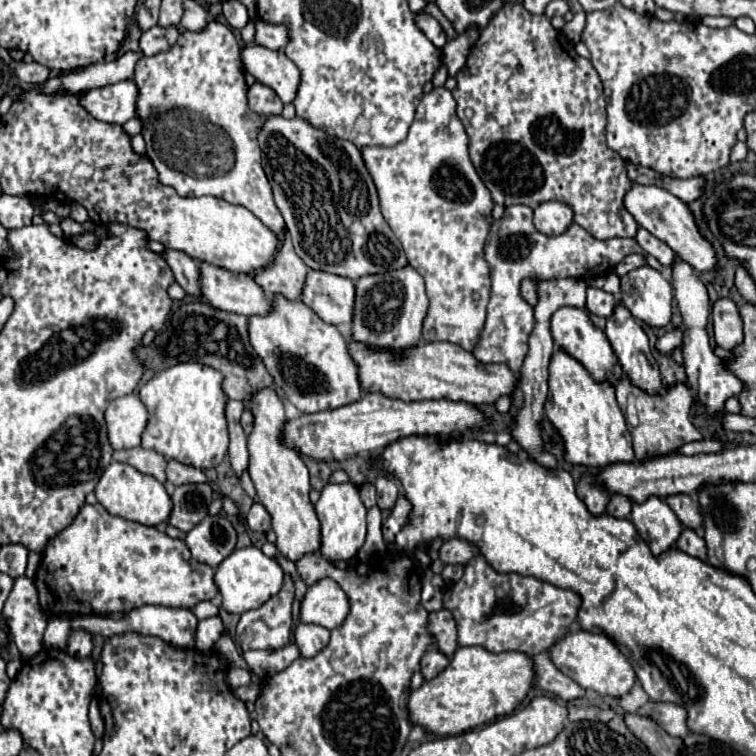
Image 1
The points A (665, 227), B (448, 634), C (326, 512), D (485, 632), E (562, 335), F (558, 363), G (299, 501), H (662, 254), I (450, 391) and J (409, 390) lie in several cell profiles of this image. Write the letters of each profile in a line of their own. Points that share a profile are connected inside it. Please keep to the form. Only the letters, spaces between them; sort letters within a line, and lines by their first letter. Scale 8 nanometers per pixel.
A
B
C
D
E
F
G
H
I J

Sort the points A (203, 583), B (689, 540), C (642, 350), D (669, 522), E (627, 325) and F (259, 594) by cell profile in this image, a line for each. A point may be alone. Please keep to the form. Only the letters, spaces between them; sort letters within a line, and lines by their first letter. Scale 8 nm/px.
A
B
C E
D
F

